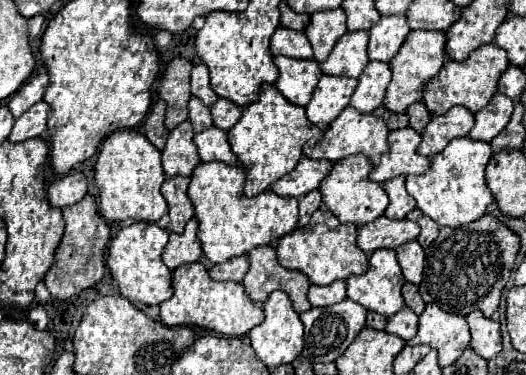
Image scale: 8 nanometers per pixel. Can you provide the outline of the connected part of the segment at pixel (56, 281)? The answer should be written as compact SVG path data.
M87 194L81 202L63 208L63 220L65 220L65 234L57 248L55 264L51 266L49 274L45 276L45 286L51 292L51 296L59 300L67 300L75 294L79 294L85 288L91 288L97 284L105 274L105 252L107 244L111 240L111 226L99 216L97 202L91 194Z

